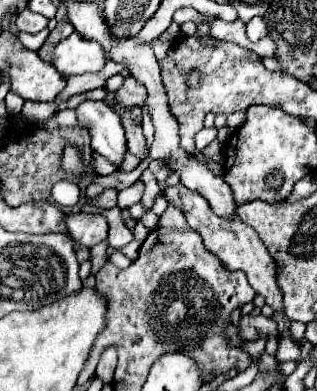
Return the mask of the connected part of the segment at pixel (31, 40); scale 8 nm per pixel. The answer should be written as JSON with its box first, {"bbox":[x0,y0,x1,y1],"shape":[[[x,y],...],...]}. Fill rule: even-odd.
{"bbox":[18,28,50,51],"shape":[[[48,28],[40,31],[37,34],[29,34],[26,32],[20,32],[18,34],[19,40],[22,44],[31,51],[38,51],[45,43],[50,31]]]}

